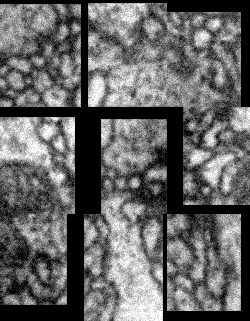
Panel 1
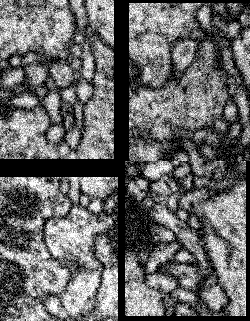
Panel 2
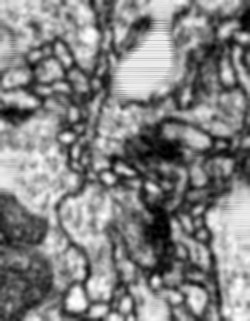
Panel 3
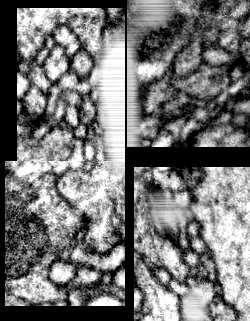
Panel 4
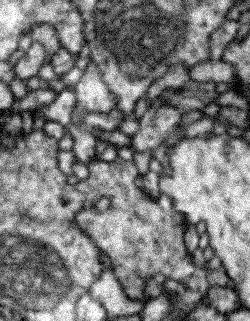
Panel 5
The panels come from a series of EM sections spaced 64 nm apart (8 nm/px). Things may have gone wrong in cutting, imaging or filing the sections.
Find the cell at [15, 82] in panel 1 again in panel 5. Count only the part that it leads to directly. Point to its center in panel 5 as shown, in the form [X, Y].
[30, 65]

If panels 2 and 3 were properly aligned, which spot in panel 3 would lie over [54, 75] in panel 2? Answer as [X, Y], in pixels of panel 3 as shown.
[71, 83]

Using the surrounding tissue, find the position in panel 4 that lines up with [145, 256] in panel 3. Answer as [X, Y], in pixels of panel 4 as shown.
[144, 245]

